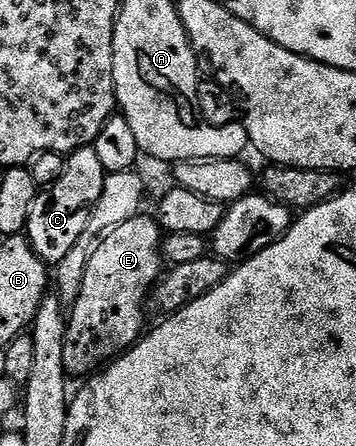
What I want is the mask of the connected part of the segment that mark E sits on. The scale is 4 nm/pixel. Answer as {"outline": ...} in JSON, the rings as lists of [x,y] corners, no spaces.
{"outline":[[[139,215],[110,230],[95,246],[87,259],[79,298],[68,313],[64,343],[64,367],[67,374],[74,376],[75,373],[81,379],[89,378],[107,363],[121,357],[143,336],[142,308],[147,308],[148,298],[164,272],[163,238],[163,230],[153,216]]]}

